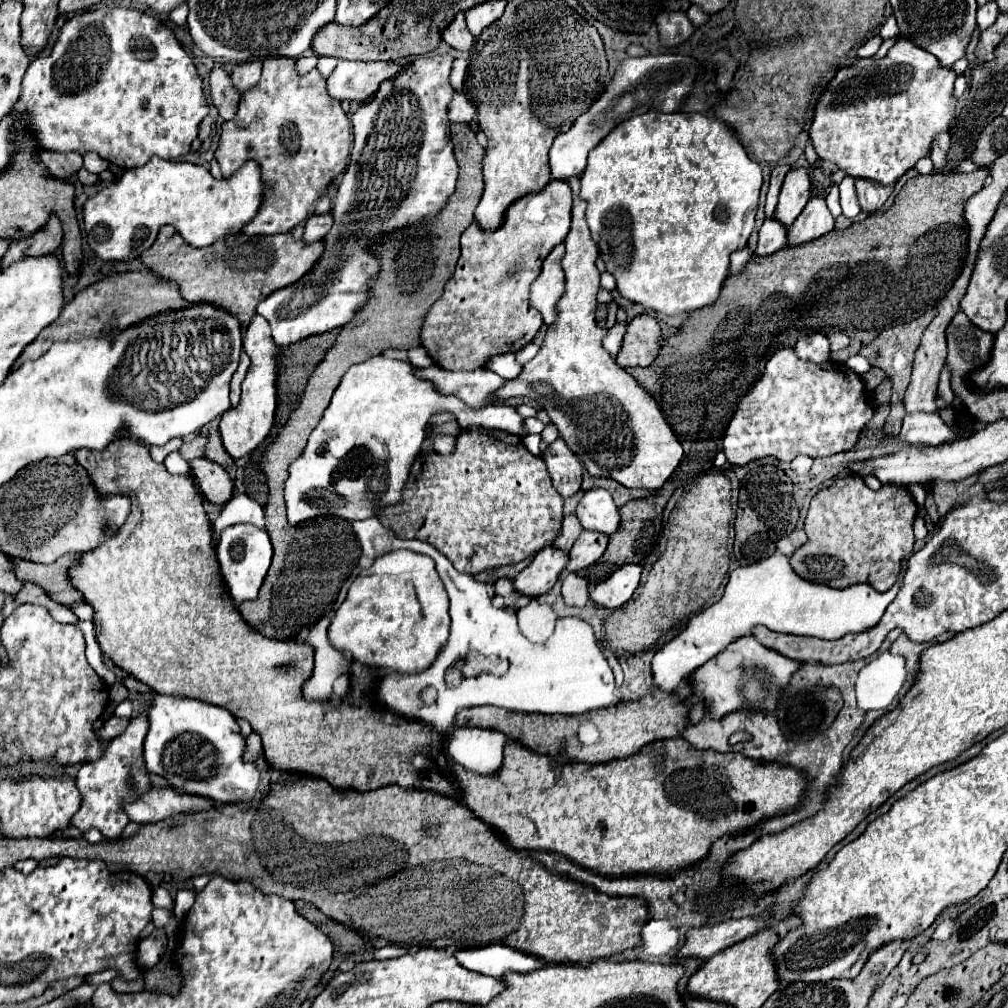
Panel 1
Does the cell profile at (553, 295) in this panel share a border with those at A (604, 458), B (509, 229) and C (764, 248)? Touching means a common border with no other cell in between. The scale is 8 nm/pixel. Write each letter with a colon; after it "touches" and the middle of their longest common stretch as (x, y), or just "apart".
A: touches (564, 283)
B: touches (536, 278)
C: apart

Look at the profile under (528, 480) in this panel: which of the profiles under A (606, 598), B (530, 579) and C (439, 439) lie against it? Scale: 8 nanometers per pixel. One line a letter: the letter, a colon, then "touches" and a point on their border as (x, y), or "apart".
A: apart
B: touches (543, 548)
C: touches (448, 453)

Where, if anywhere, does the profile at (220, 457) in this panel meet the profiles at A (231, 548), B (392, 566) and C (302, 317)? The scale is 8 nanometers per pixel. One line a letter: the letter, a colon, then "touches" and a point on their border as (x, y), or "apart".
A: apart
B: apart
C: apart

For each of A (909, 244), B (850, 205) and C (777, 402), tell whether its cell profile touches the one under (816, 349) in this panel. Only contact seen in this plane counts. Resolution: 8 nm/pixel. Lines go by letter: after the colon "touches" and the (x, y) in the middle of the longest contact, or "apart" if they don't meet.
A: touches (808, 333)
B: apart
C: touches (807, 361)

